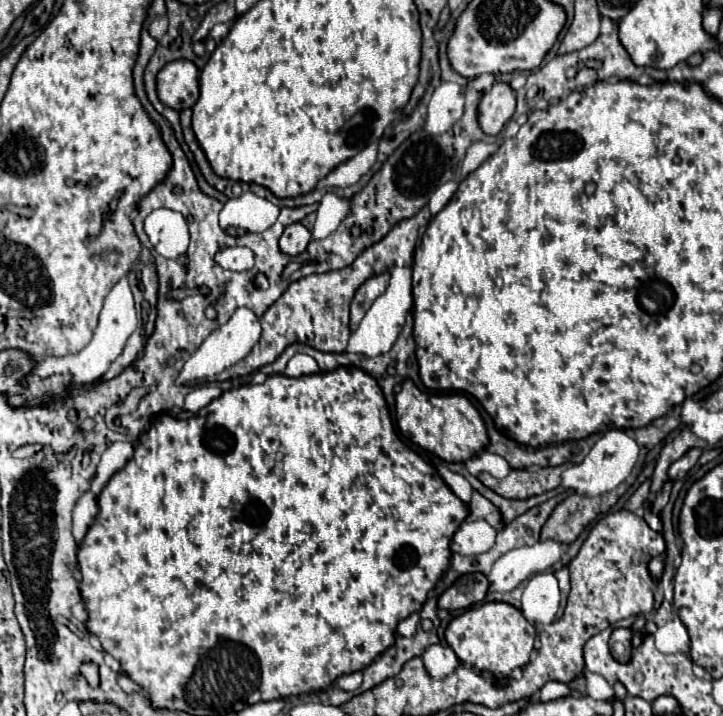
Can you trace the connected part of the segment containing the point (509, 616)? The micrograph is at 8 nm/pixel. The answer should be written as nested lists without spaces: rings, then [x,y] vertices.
[[[485,602],[465,610],[445,630],[445,640],[463,664],[495,676],[497,684],[505,684],[515,668],[529,662],[535,644],[535,626],[525,620],[521,610],[505,602]]]

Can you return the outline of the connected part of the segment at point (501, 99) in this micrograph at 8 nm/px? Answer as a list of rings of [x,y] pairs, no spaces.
[[[495,82],[479,102],[479,126],[485,134],[497,136],[515,112],[515,90],[505,82]]]

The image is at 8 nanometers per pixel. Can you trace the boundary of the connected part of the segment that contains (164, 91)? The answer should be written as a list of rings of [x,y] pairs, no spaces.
[[[175,60],[157,76],[159,100],[175,110],[187,102],[193,106],[199,98],[199,70],[191,60]]]

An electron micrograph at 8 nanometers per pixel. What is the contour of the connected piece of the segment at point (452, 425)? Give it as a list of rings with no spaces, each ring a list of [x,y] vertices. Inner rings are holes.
[[[405,380],[397,394],[395,410],[399,430],[411,442],[419,444],[429,452],[435,452],[445,462],[467,462],[471,456],[479,454],[489,444],[481,414],[463,394],[427,396],[411,380]]]

